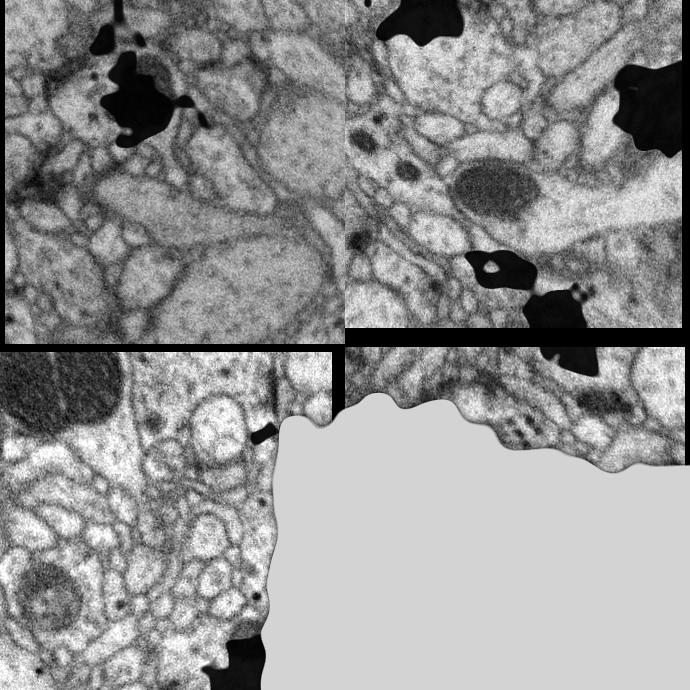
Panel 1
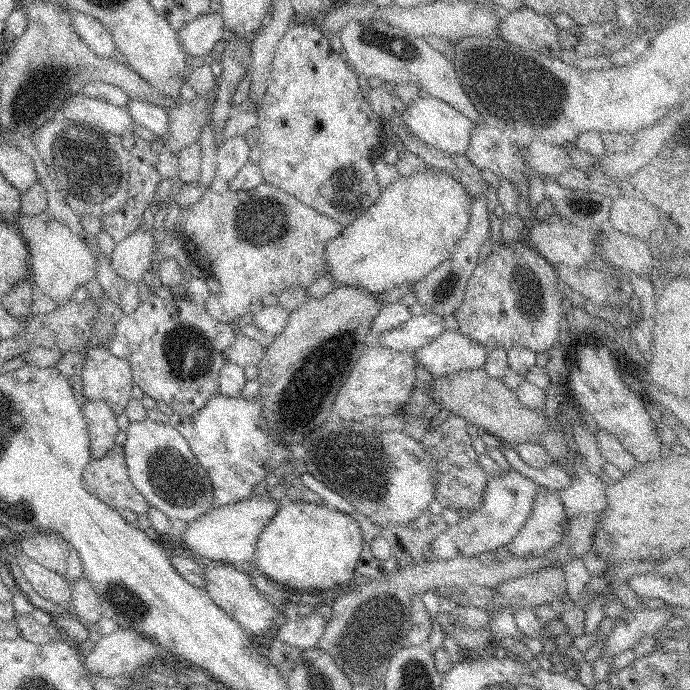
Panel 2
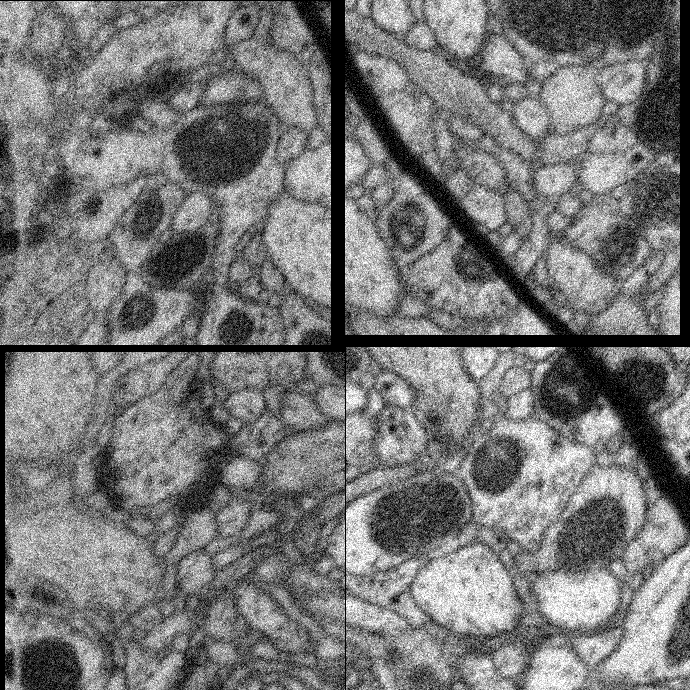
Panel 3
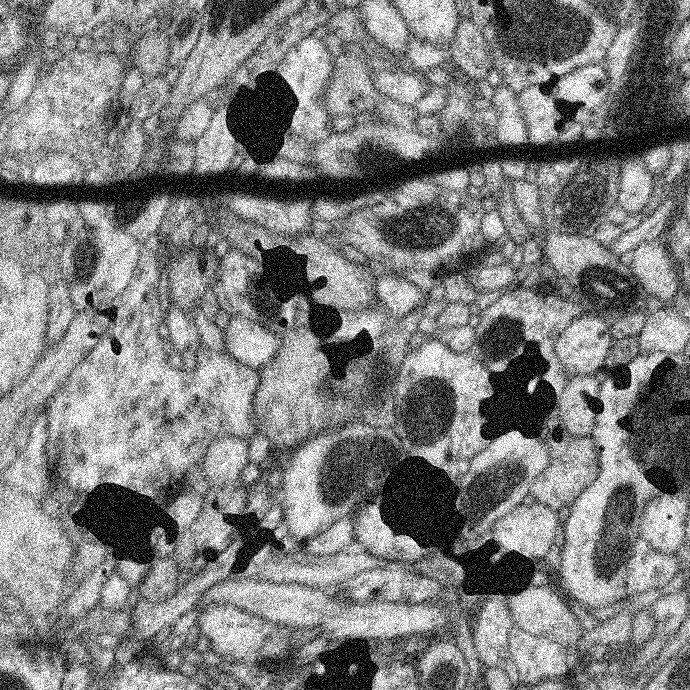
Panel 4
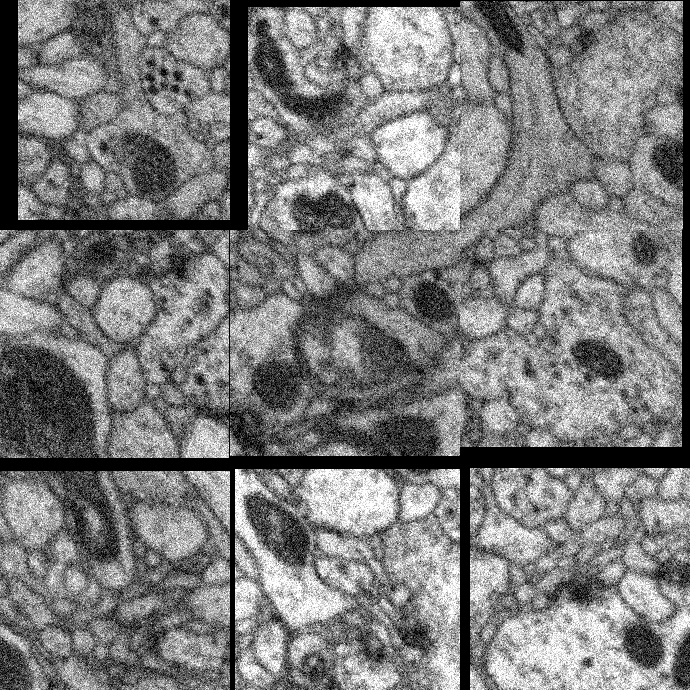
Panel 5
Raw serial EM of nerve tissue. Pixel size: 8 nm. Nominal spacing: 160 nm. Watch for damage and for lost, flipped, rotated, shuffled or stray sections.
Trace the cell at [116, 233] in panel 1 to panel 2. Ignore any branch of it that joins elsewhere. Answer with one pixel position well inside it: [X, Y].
[508, 500]

